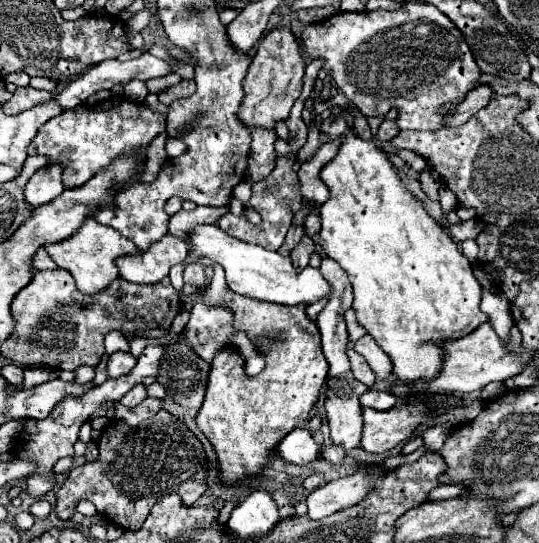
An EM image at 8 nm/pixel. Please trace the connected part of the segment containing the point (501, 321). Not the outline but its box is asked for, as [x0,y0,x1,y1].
[482,289,514,341]

